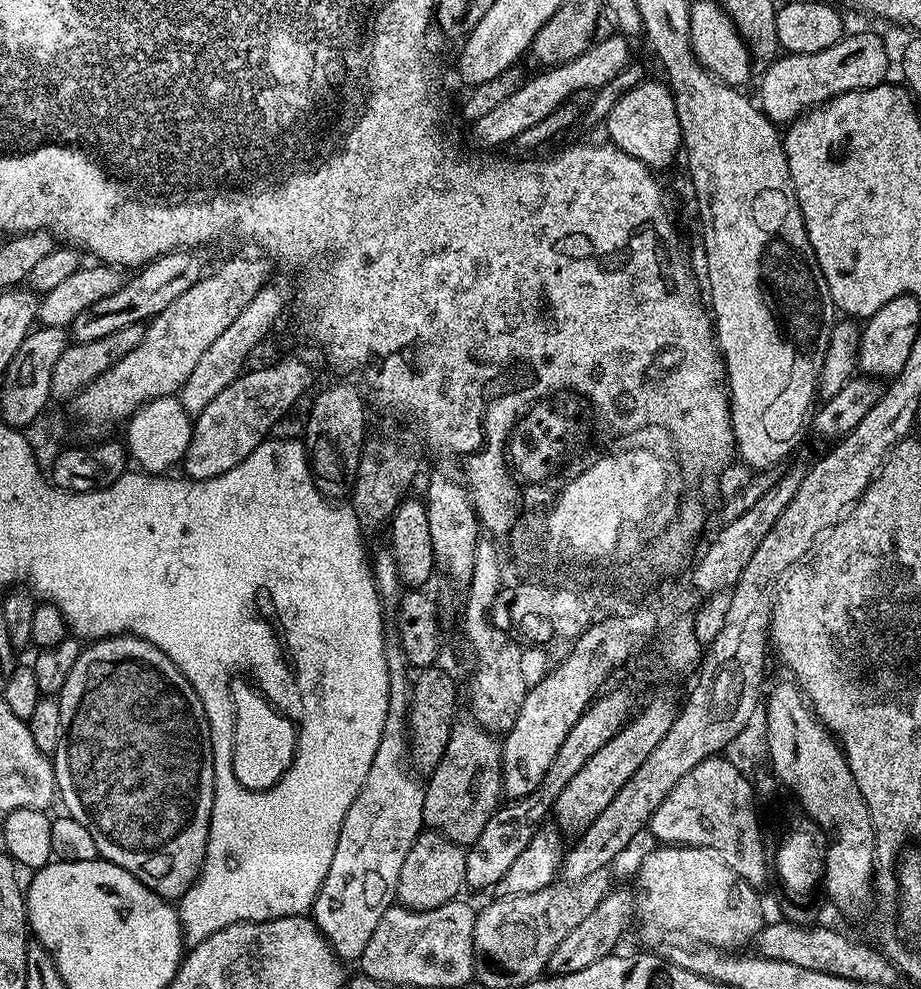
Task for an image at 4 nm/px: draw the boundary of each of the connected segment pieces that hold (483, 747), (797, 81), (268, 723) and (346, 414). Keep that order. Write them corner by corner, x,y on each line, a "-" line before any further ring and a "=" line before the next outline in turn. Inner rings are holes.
475,722
453,723
450,742
442,762
427,777
424,790
424,822
431,831
440,832
455,844
470,846
486,830
486,822
502,804
500,782
501,741
=
856,32
845,35
834,46
826,50
818,50
818,54
784,54
772,61
767,68
763,69
760,80
760,100
758,107
773,124
787,126
796,119
803,116
805,112
825,104
827,100
833,100
843,92
853,92
863,88
873,88
885,83
888,76
888,48
880,36
872,32
=
245,677
233,679
230,685
232,695
232,769
240,770
238,782
246,788
250,786
275,785
284,776
285,770
292,765
296,753
295,724
279,709
273,707
271,701
265,699
263,693
=
332,384
329,388
322,389
312,404
312,413
304,424
304,436
302,435
312,477
321,494
329,498
349,495
365,439
363,394
352,384

